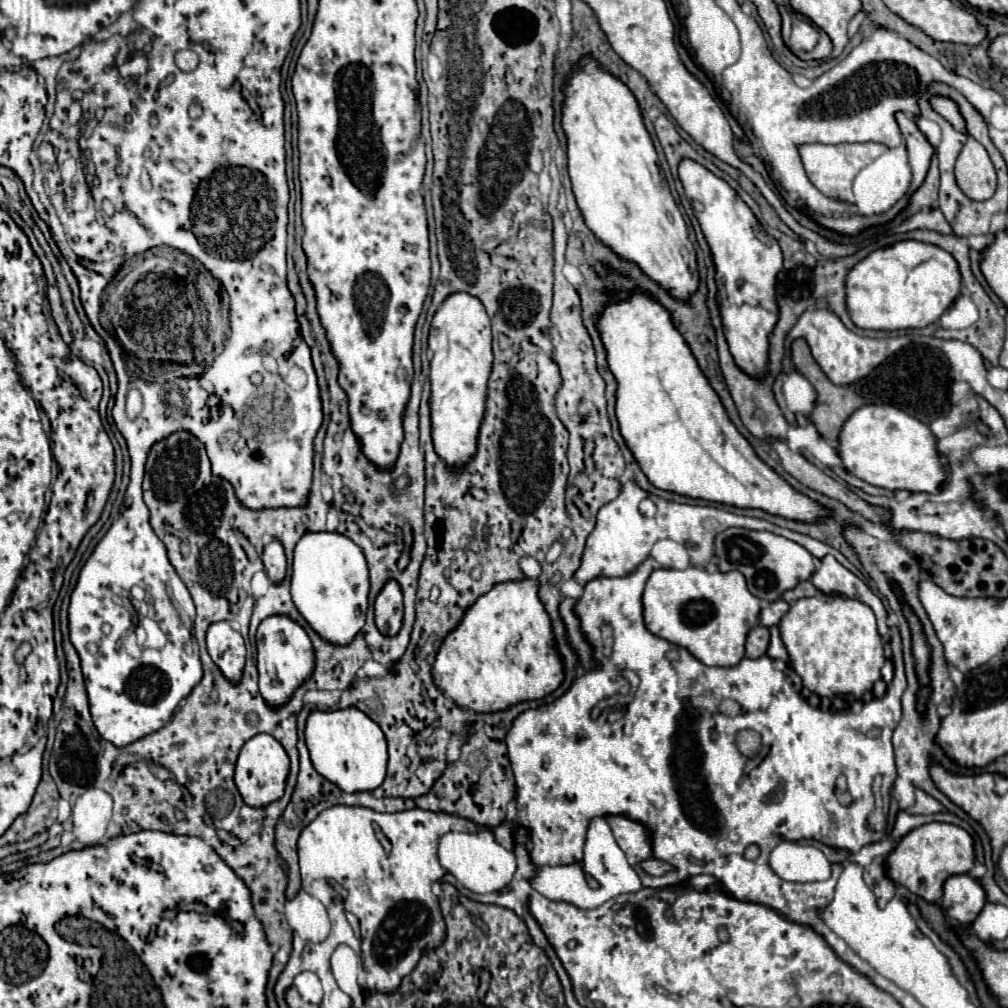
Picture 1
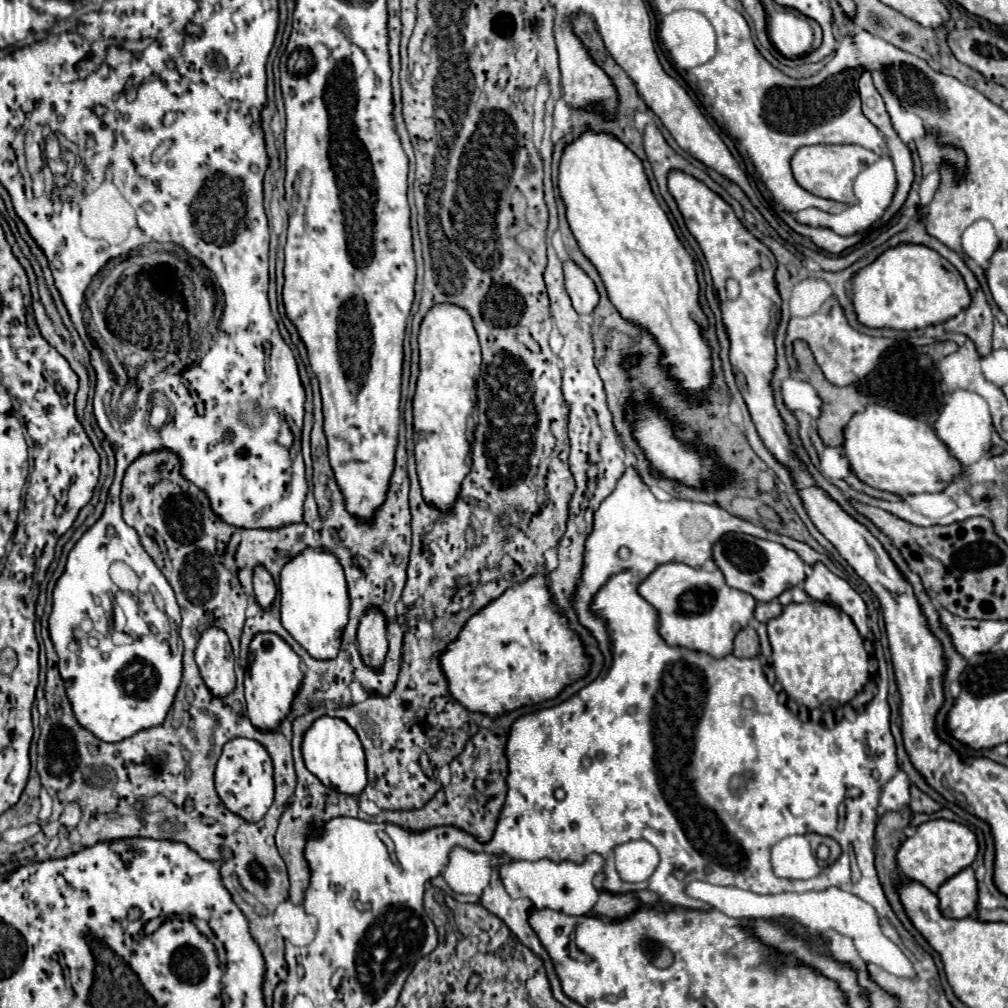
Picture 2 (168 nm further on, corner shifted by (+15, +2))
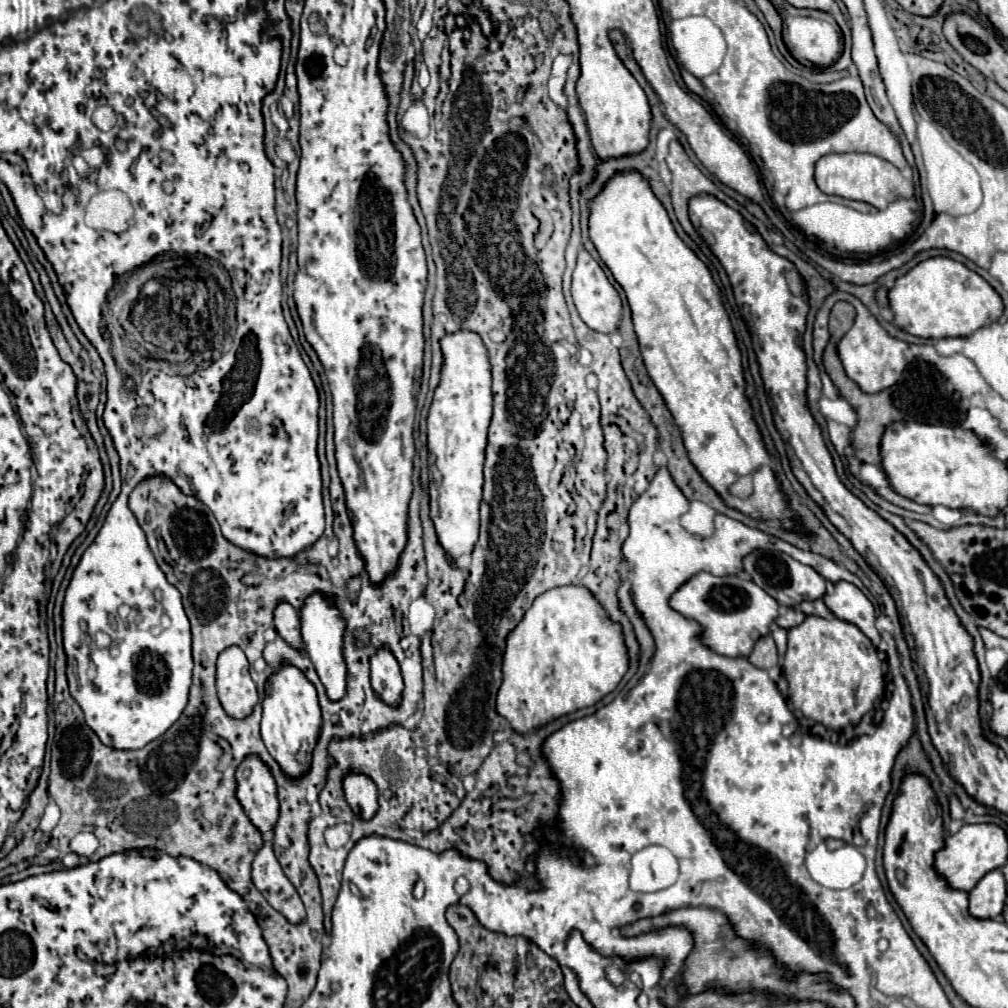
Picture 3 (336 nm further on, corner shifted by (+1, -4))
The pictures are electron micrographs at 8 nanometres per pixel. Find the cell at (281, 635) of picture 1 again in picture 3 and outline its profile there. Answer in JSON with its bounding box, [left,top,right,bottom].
[262,663,322,777]

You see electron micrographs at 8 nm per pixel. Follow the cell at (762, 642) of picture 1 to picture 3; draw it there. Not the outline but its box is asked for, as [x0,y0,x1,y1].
[748,635,778,669]

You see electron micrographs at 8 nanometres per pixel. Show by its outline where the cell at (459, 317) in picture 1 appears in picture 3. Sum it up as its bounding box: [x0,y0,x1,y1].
[428,331,492,561]

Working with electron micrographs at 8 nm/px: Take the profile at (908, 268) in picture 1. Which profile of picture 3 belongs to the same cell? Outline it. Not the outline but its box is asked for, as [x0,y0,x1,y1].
[888,257,1002,337]

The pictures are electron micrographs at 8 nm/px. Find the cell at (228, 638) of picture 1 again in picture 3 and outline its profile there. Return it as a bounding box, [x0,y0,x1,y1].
[216,645,258,717]

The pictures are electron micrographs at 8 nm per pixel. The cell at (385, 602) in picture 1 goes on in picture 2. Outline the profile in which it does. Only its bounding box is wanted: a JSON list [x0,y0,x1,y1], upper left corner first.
[358,609,388,671]

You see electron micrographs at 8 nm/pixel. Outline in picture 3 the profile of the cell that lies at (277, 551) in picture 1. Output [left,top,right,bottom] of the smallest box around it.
[274,601,300,647]

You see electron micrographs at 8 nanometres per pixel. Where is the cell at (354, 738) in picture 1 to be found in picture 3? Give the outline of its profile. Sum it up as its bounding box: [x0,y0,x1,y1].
[342,771,378,819]

